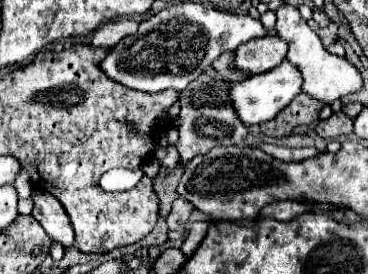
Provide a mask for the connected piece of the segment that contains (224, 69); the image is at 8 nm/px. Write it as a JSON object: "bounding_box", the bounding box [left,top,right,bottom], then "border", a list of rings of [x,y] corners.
{"bounding_box":[211,53,251,81],"border":[[[223,53],[213,65],[211,65],[225,81],[243,81],[245,77],[249,77],[251,73],[239,73],[239,71],[233,71],[233,53]]]}

